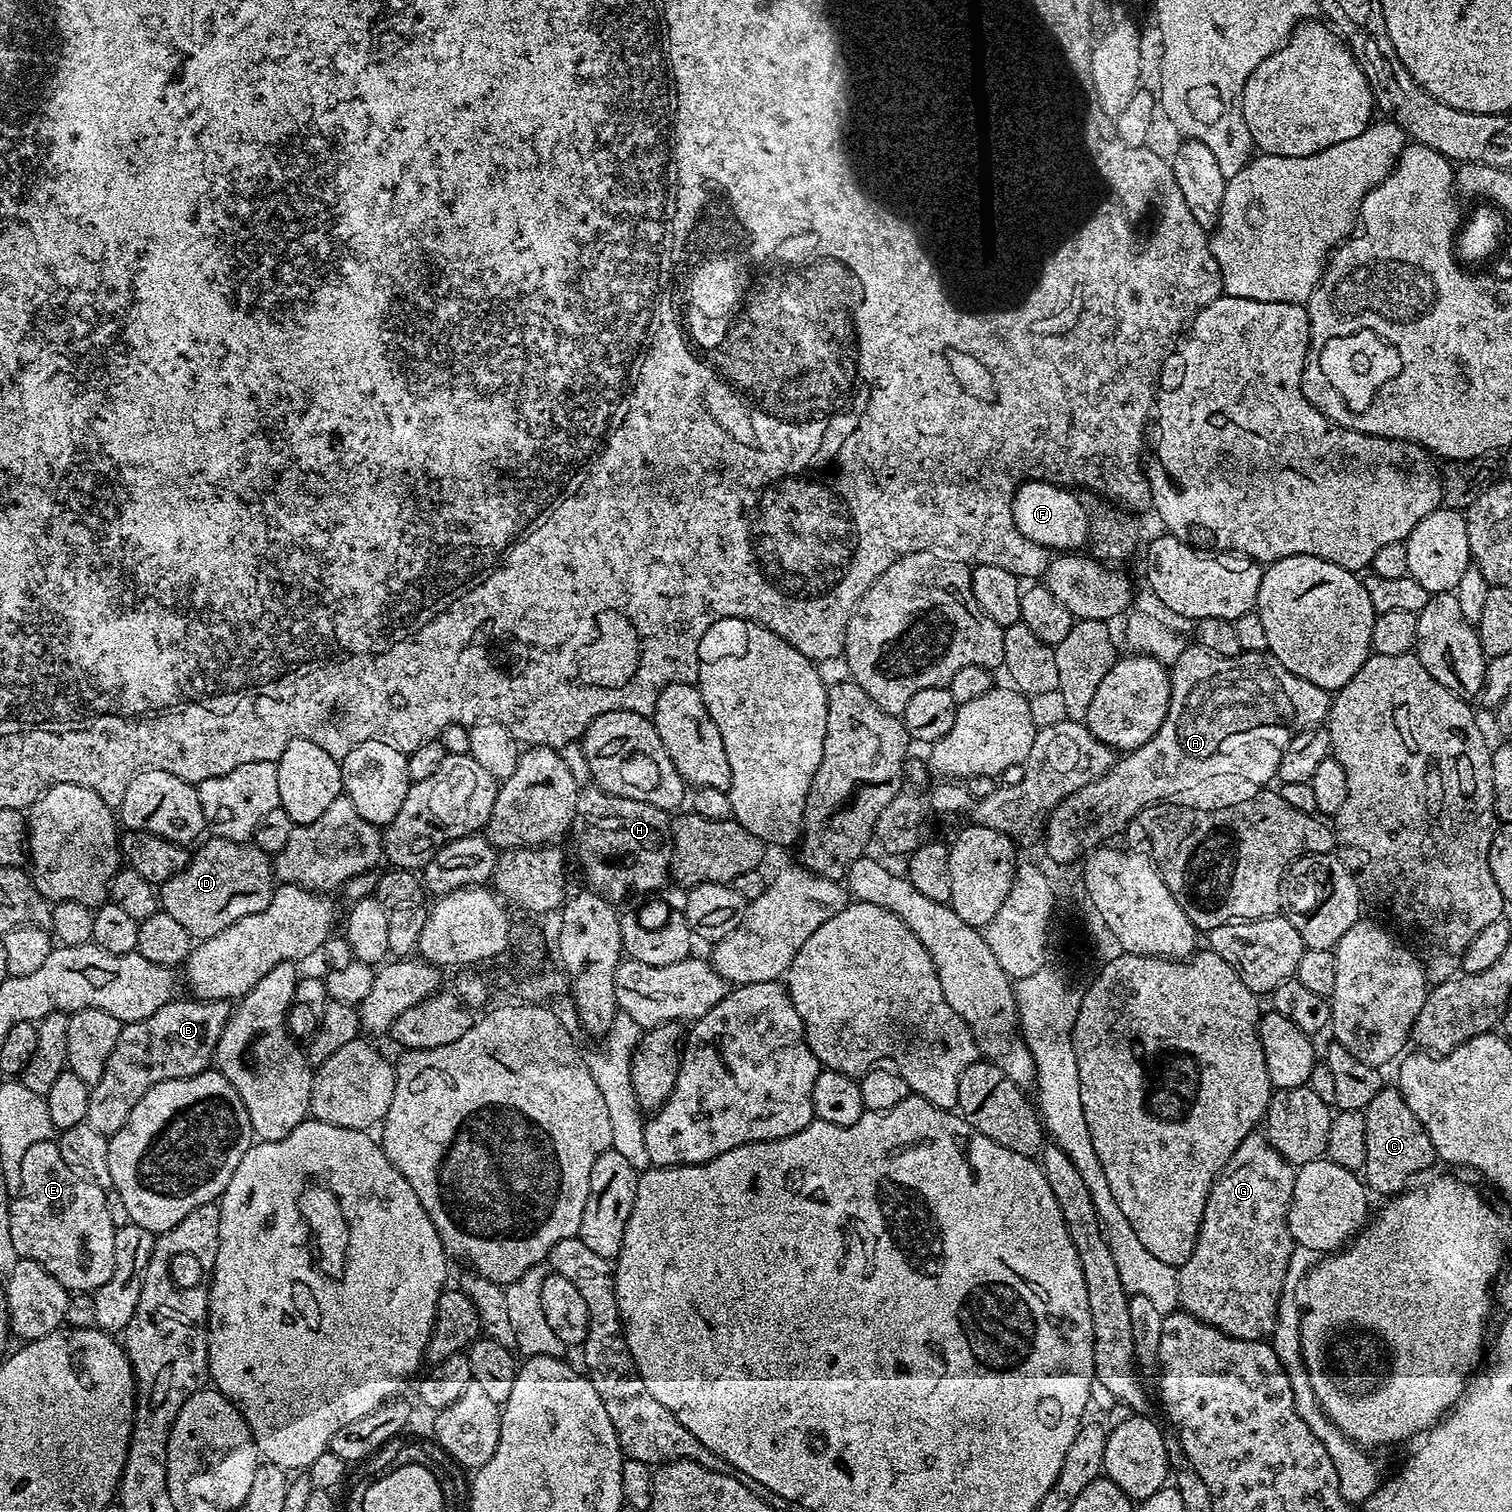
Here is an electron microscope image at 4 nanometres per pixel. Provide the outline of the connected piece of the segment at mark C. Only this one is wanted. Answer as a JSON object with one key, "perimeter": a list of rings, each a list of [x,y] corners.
{"perimeter":[[[1381,1086],[1378,1094],[1370,1098],[1363,1114],[1366,1122],[1366,1162],[1362,1169],[1362,1179],[1365,1185],[1373,1193],[1381,1192],[1384,1196],[1403,1193],[1410,1181],[1427,1173],[1431,1169],[1428,1167],[1432,1160],[1437,1159],[1430,1134],[1424,1129],[1422,1122],[1418,1122],[1414,1110],[1406,1106],[1404,1096],[1396,1086]]]}

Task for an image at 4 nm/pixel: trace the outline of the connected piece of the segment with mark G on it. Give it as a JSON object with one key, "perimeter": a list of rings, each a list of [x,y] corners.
{"perimeter":[[[1253,1130],[1238,1146],[1238,1150],[1234,1150],[1230,1162],[1226,1162],[1226,1166],[1220,1171],[1220,1175],[1217,1176],[1215,1182],[1212,1183],[1212,1192],[1206,1200],[1206,1210],[1202,1214],[1200,1233],[1196,1239],[1194,1254],[1190,1254],[1190,1258],[1186,1258],[1186,1262],[1176,1274],[1180,1308],[1183,1311],[1196,1320],[1202,1321],[1203,1324],[1209,1324],[1212,1328],[1218,1329],[1219,1332],[1225,1332],[1228,1336],[1233,1336],[1239,1340],[1264,1340],[1271,1337],[1276,1325],[1277,1312],[1280,1309],[1280,1297],[1285,1289],[1286,1281],[1289,1279],[1290,1265],[1293,1263],[1291,1260],[1294,1241],[1288,1229],[1288,1207],[1294,1194],[1295,1181],[1296,1168],[1289,1160],[1284,1160],[1282,1154],[1278,1154],[1278,1150],[1270,1143],[1267,1135],[1260,1133],[1259,1136],[1259,1131]]]}

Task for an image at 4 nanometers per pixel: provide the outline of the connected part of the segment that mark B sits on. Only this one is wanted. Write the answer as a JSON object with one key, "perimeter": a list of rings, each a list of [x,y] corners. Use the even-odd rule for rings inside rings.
{"perimeter":[[[195,998],[189,1000],[173,999],[166,1006],[154,1010],[150,1018],[142,1018],[133,1024],[124,1024],[118,1034],[118,1042],[114,1042],[114,1050],[110,1050],[110,1058],[106,1058],[106,1070],[102,1070],[102,1078],[90,1087],[90,1106],[88,1107],[87,1124],[94,1126],[98,1134],[111,1137],[130,1118],[130,1110],[158,1082],[177,1080],[187,1076],[197,1076],[213,1063],[216,1041],[220,1029],[226,1023],[225,1013],[220,1013],[215,1003],[201,1002]]]}

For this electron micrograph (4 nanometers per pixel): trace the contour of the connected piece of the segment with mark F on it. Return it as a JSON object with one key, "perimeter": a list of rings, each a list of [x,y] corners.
{"perimeter":[[[1043,480],[1024,481],[1012,499],[1012,513],[1018,530],[1030,541],[1060,552],[1072,552],[1089,541],[1090,514],[1073,491]]]}

